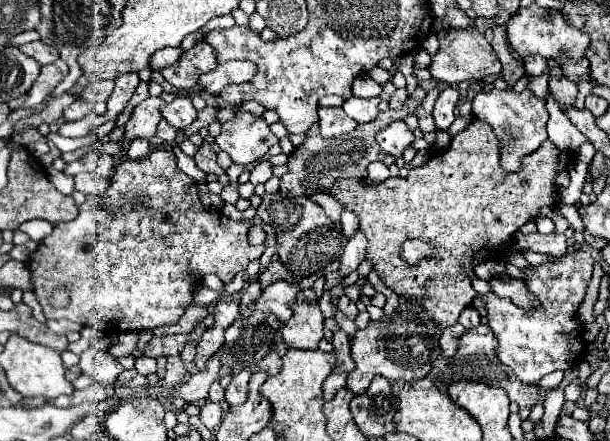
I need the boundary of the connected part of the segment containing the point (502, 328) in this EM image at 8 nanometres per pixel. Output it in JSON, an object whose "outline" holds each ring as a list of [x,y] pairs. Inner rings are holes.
{"outline":[[[575,249],[563,257],[551,257],[539,267],[523,269],[523,283],[537,299],[537,307],[523,309],[509,299],[489,303],[487,319],[489,327],[499,343],[497,357],[503,365],[511,367],[519,381],[535,385],[543,375],[557,369],[567,371],[577,365],[585,353],[587,343],[583,339],[583,325],[579,323],[577,311],[585,299],[587,285],[593,271],[593,257],[587,249]]]}

